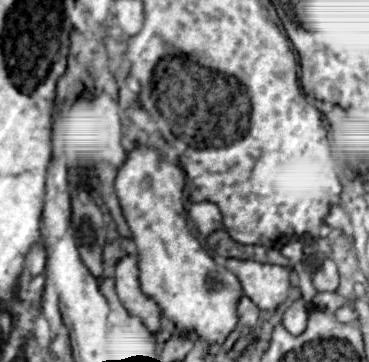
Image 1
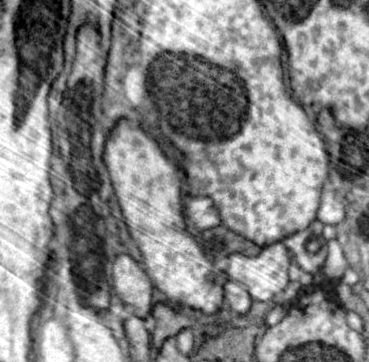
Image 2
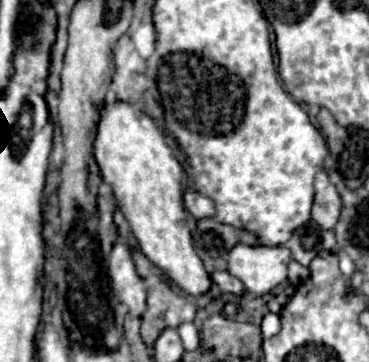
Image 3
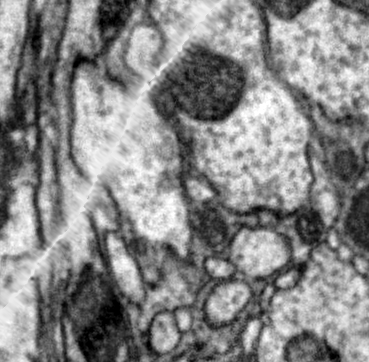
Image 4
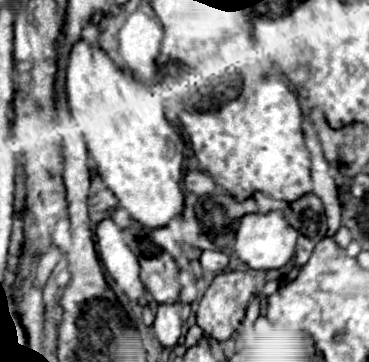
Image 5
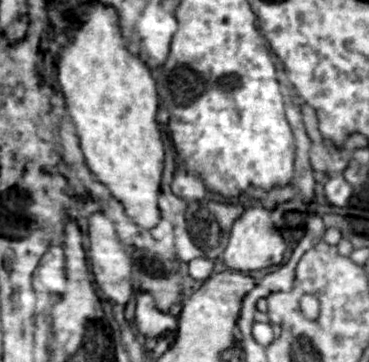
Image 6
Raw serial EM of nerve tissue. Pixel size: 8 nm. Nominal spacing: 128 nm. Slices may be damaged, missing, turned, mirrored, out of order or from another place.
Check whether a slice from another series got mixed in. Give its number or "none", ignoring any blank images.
none

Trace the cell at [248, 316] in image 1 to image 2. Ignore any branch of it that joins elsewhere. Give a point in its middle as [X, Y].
[236, 296]

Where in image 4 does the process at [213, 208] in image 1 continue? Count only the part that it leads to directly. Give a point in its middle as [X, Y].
[199, 190]

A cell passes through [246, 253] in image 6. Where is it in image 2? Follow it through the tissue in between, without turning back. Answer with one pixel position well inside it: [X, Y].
[265, 275]

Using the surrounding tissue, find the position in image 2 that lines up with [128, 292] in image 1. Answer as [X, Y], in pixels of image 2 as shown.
[128, 290]

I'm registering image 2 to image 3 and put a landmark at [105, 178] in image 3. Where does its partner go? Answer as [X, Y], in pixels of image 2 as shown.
[103, 184]

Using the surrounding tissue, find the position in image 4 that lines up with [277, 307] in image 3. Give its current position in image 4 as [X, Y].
[277, 301]

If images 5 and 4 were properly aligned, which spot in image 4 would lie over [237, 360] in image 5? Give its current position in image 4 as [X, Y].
[237, 357]

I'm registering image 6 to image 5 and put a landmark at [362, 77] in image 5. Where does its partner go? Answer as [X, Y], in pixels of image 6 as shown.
[353, 80]

